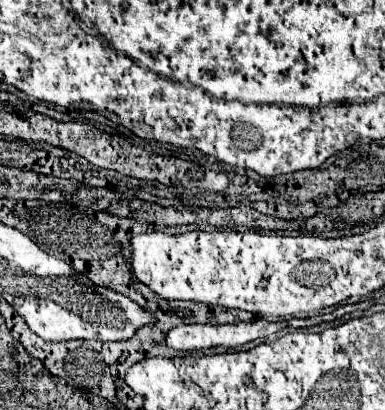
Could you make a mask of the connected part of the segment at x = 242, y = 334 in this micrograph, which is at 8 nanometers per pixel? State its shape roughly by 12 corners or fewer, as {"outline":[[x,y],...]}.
{"outline":[[265,319],[179,325],[165,337],[175,351],[237,347],[279,331]]}

